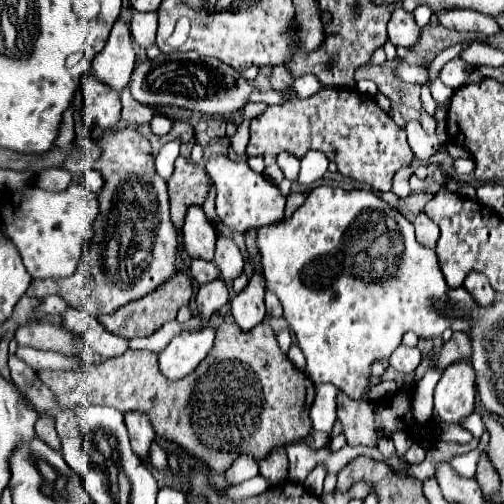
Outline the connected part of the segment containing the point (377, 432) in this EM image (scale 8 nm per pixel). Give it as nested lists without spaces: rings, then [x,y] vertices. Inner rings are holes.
[[[338,393],[336,403],[338,421],[344,427],[348,445],[376,445],[382,435],[388,435],[388,431],[376,425],[376,411],[372,409],[372,403],[352,401],[350,397],[344,397],[344,393]]]

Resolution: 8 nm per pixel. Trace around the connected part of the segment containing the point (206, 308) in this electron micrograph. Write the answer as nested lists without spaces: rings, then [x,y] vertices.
[[[222,279],[204,283],[196,293],[196,305],[198,305],[198,317],[208,323],[208,319],[228,301],[228,287]]]

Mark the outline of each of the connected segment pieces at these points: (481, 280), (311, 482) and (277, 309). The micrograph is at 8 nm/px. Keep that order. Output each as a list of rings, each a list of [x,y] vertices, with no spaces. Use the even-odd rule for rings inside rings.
[[[472,271],[466,281],[464,281],[464,287],[474,295],[474,299],[480,303],[480,305],[488,305],[496,299],[496,291],[492,289],[488,277],[484,273],[476,273]]]
[[[316,465],[316,467],[310,471],[310,475],[306,477],[304,487],[306,487],[308,491],[312,491],[316,497],[320,497],[320,495],[322,495],[324,477],[326,477],[326,467],[324,467],[324,465]]]
[[[266,291],[266,313],[272,317],[282,317],[282,305],[272,291]]]

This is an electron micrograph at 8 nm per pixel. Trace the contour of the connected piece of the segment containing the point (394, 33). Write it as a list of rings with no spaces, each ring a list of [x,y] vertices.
[[[396,7],[388,21],[388,41],[396,47],[414,47],[420,39],[420,27],[414,21],[414,15]]]

